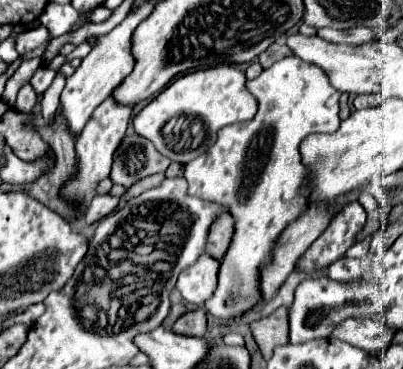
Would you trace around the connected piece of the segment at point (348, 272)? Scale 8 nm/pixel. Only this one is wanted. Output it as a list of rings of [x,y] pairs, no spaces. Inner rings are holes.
[[[338,259],[328,267],[330,279],[334,279],[338,283],[360,281],[362,273],[364,273],[364,267],[362,267],[362,261],[358,261],[358,259]]]

